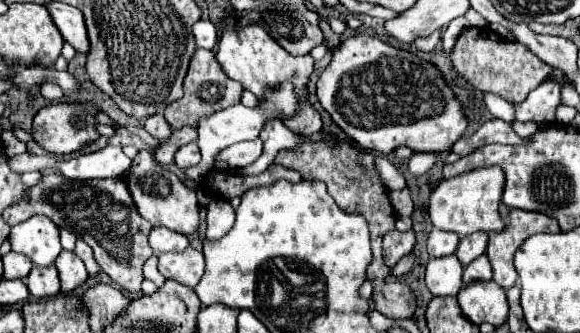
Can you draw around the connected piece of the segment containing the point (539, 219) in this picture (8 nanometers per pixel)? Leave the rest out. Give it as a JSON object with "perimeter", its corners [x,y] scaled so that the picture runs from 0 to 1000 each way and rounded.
{"perimeter":[[[878,631],[871,685],[857,703],[853,697],[843,703],[840,769],[850,799],[850,841],[864,865],[874,871],[891,847],[884,763],[912,709],[919,709],[926,697],[960,703],[964,673],[960,673],[960,661],[953,661],[940,643],[905,637],[905,631]]]}

